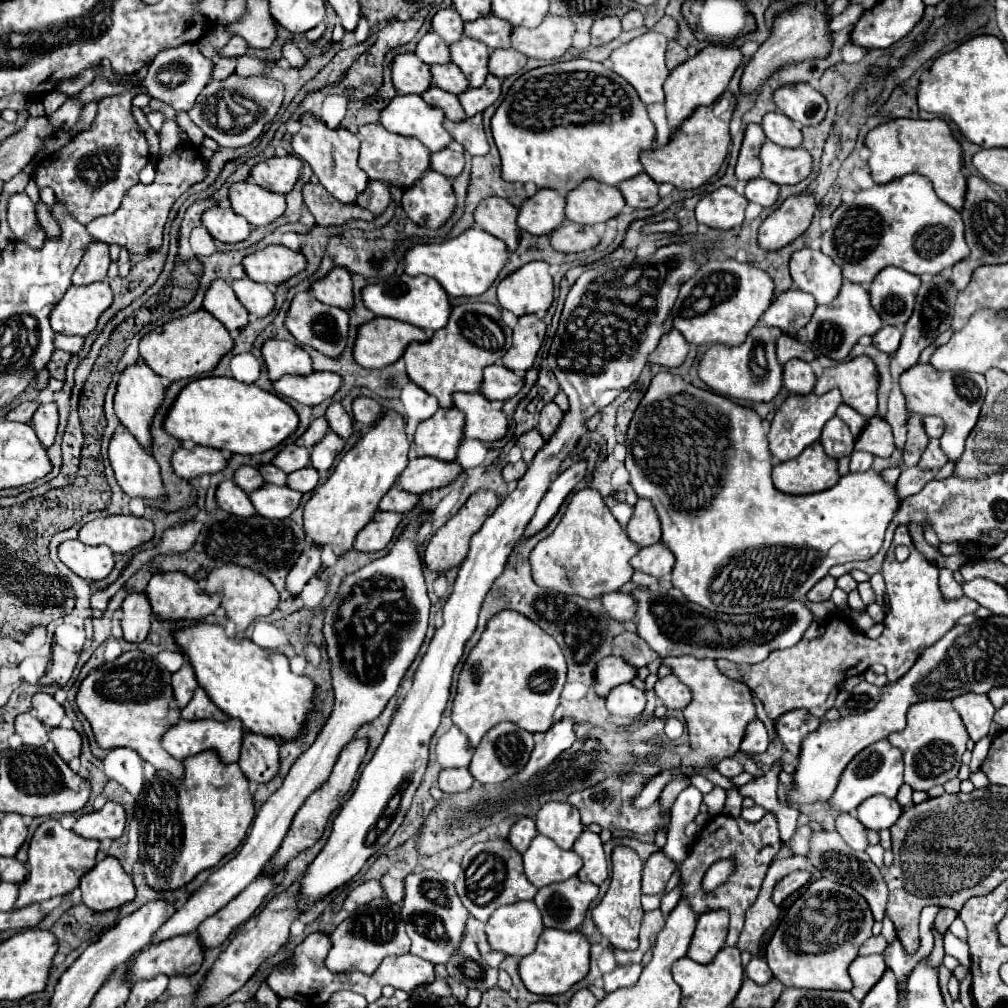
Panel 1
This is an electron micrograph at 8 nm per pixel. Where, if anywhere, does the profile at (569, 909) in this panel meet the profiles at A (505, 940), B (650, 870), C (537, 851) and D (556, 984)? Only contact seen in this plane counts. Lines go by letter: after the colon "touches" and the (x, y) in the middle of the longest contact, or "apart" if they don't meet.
A: touches (540, 912)
B: apart
C: touches (557, 881)
D: touches (561, 928)

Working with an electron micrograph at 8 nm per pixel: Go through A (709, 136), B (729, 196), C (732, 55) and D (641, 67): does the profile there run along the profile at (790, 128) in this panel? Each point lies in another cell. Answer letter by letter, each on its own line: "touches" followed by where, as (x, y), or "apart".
A: apart
B: apart
C: apart
D: apart

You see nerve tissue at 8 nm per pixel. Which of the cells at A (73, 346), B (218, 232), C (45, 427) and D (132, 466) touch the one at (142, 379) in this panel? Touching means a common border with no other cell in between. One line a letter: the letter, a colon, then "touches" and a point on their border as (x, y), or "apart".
A: apart
B: apart
C: apart
D: touches (134, 437)

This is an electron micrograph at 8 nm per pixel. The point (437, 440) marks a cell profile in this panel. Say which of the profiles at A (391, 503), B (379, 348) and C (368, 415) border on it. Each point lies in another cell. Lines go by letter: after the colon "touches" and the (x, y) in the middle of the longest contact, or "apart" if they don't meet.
A: apart
B: apart
C: apart

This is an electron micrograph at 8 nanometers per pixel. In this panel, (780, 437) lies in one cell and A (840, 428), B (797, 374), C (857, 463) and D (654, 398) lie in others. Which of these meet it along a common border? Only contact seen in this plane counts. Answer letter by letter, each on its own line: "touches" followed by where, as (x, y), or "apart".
A: touches (824, 425)
B: touches (800, 394)
C: apart
D: touches (767, 443)

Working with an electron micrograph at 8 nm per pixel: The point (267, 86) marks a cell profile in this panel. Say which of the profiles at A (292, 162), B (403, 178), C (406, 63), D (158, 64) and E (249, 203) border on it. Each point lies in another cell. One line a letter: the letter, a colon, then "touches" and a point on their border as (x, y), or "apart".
A: apart
B: apart
C: apart
D: touches (199, 94)
E: apart

